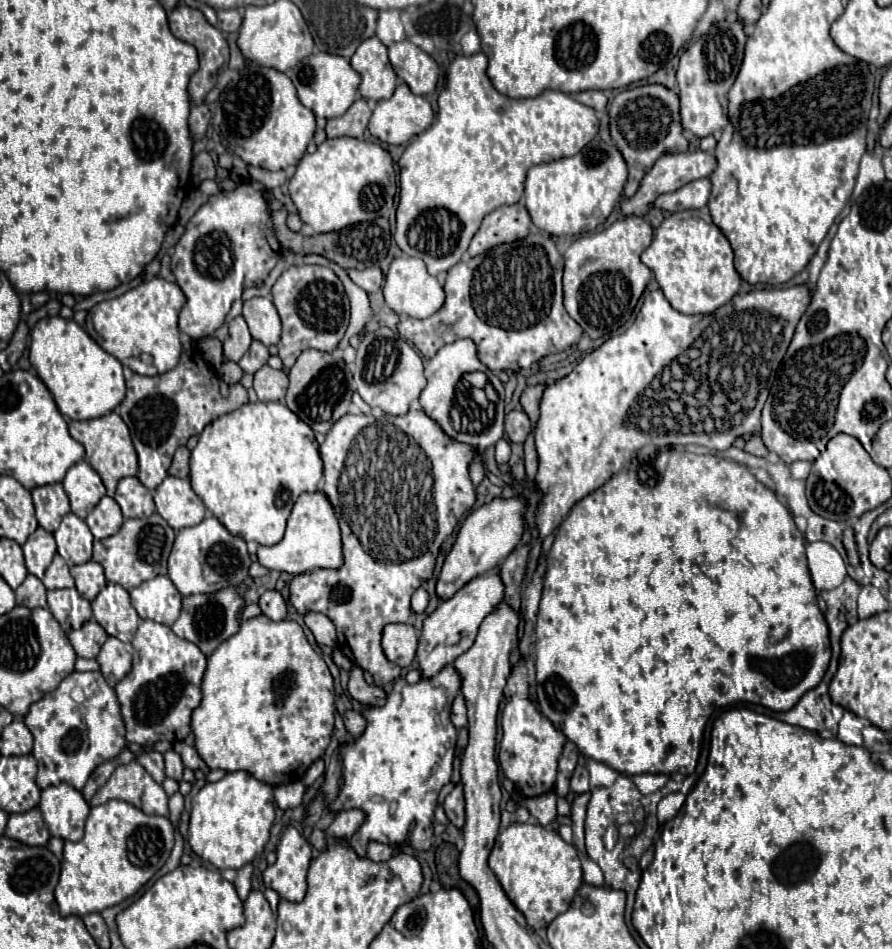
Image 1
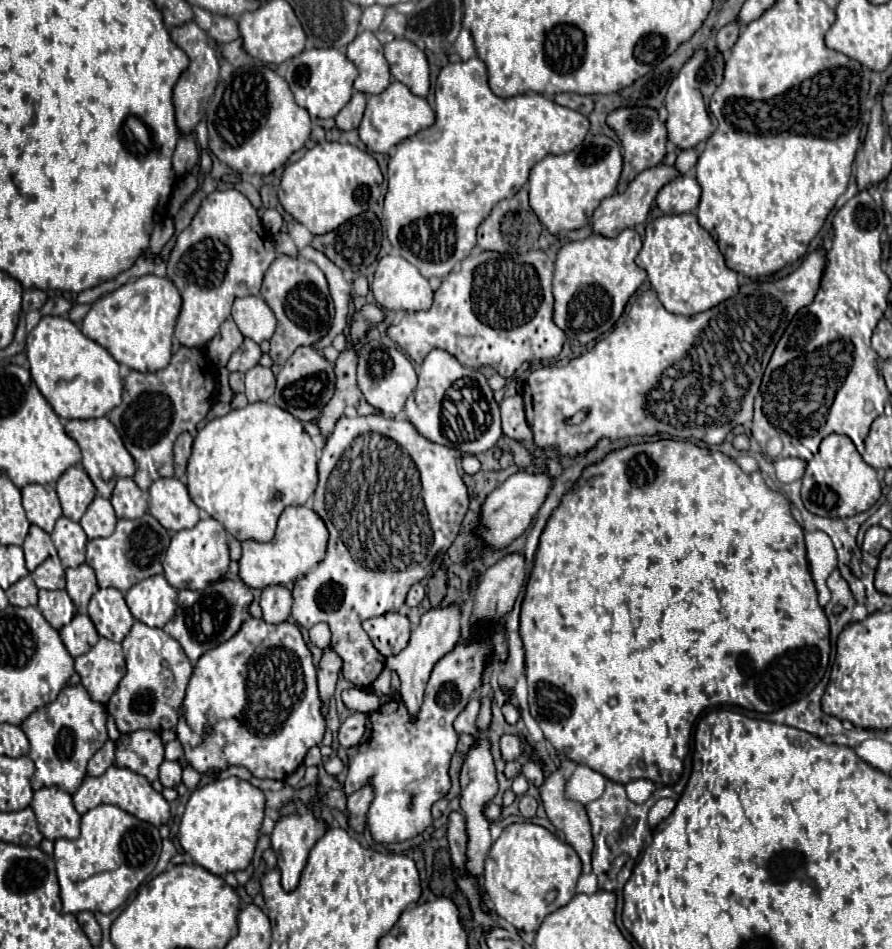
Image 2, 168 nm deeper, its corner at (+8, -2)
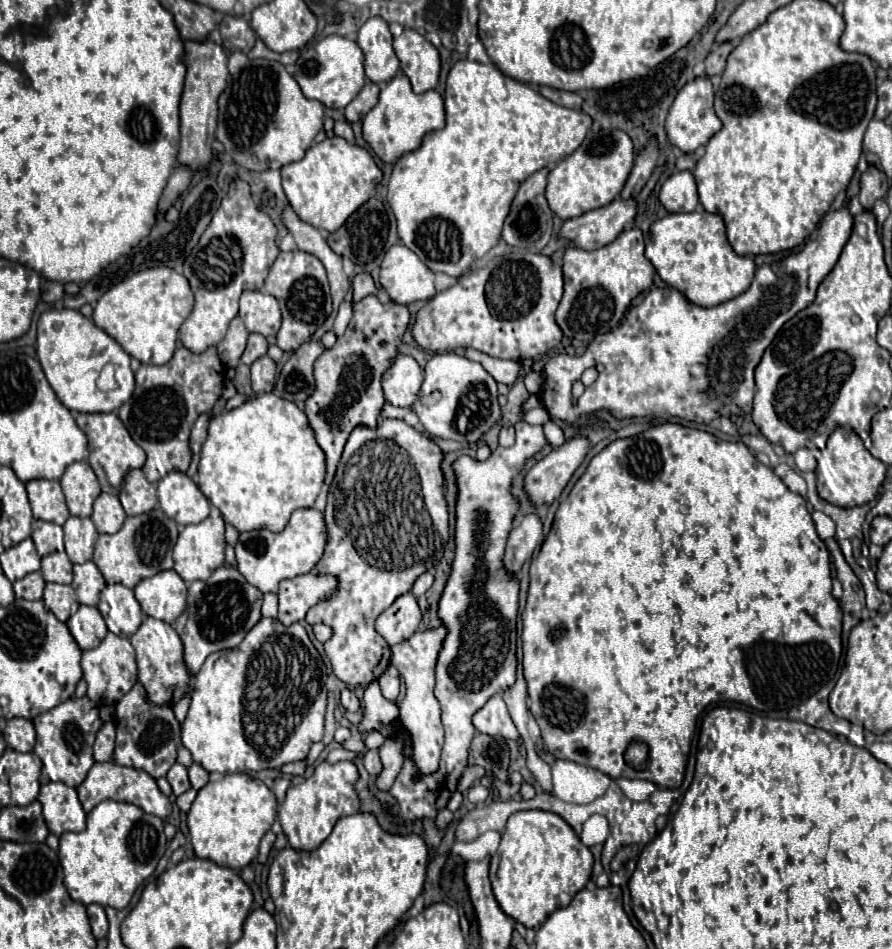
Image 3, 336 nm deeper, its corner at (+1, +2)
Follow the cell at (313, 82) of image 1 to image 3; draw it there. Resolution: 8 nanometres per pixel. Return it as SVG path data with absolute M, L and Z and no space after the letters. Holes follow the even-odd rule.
M330 34L302 52L294 66L294 80L300 84L306 98L314 98L328 108L342 110L356 98L356 94L366 84L364 54L356 42L338 34Z

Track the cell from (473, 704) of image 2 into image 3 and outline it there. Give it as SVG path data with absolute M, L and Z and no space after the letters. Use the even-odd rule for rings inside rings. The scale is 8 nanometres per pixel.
M500 694L492 696L484 708L480 708L476 714L474 714L474 728L482 734L490 734L490 736L504 736L508 740L514 740L518 742L518 730L508 714L508 708L502 700Z

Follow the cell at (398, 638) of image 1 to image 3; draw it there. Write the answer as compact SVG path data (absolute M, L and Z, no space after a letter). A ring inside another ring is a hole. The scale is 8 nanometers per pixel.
M406 592L394 600L394 604L384 610L376 620L376 632L390 644L400 644L408 640L422 620L420 606L412 592Z

